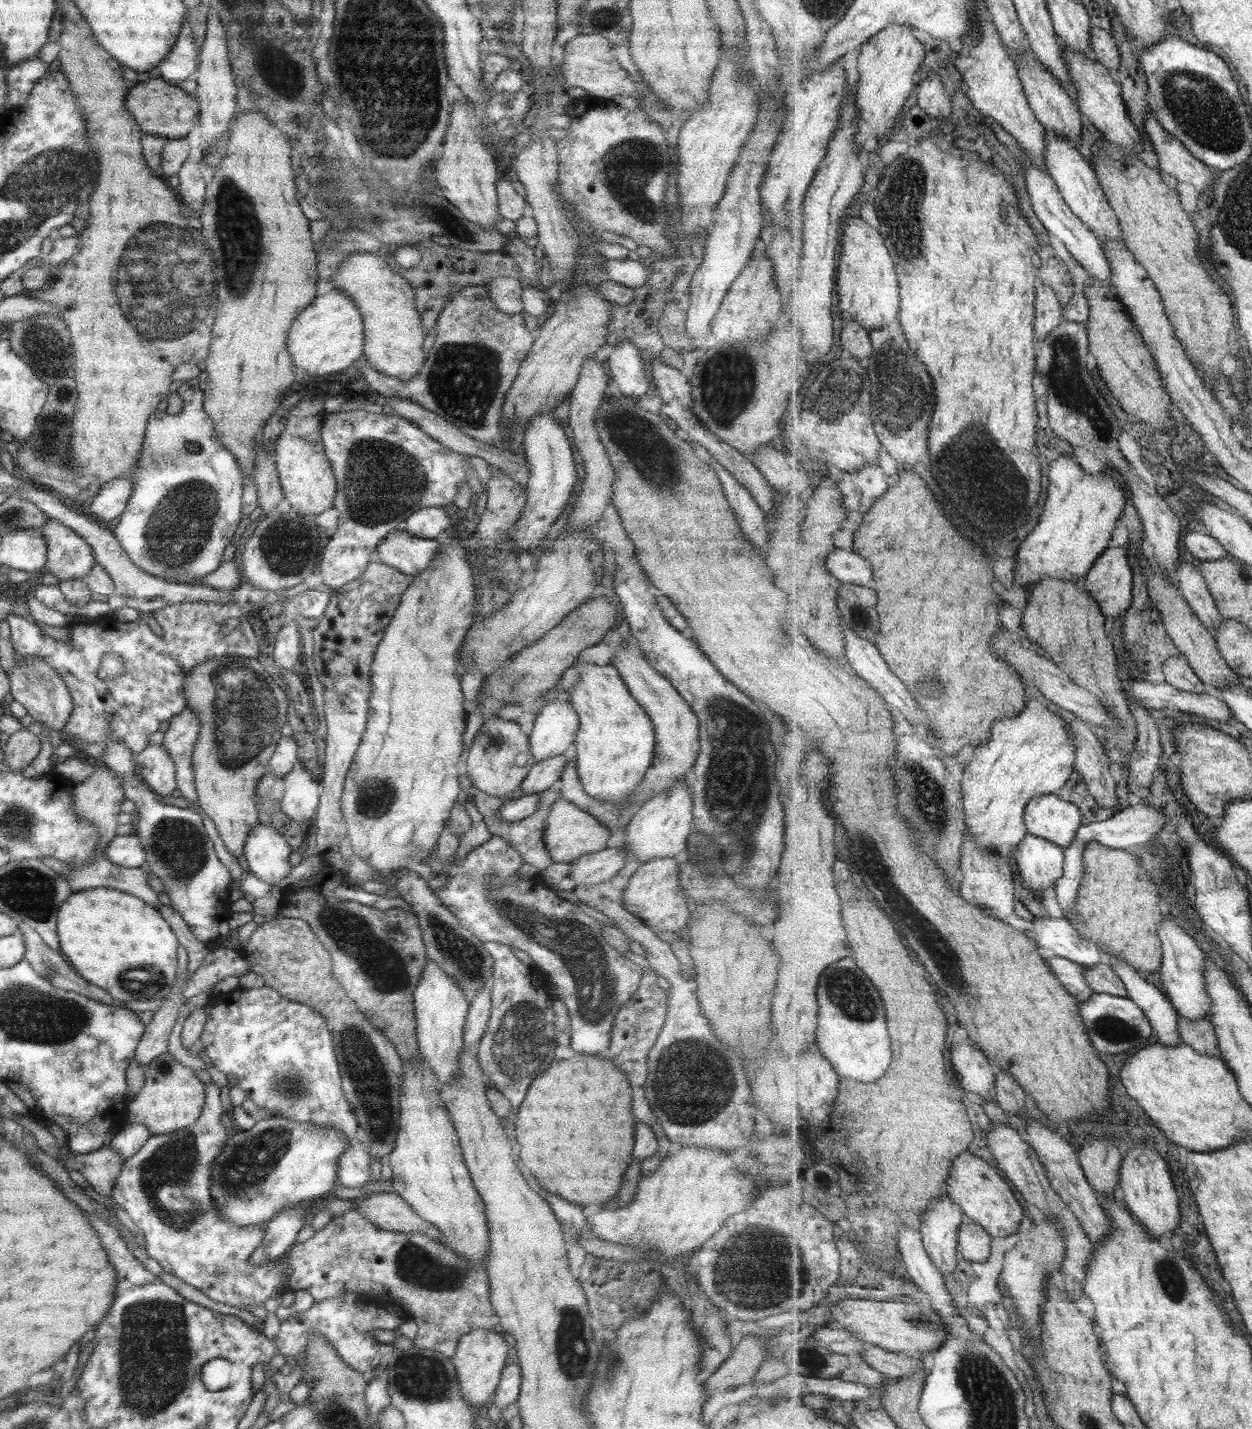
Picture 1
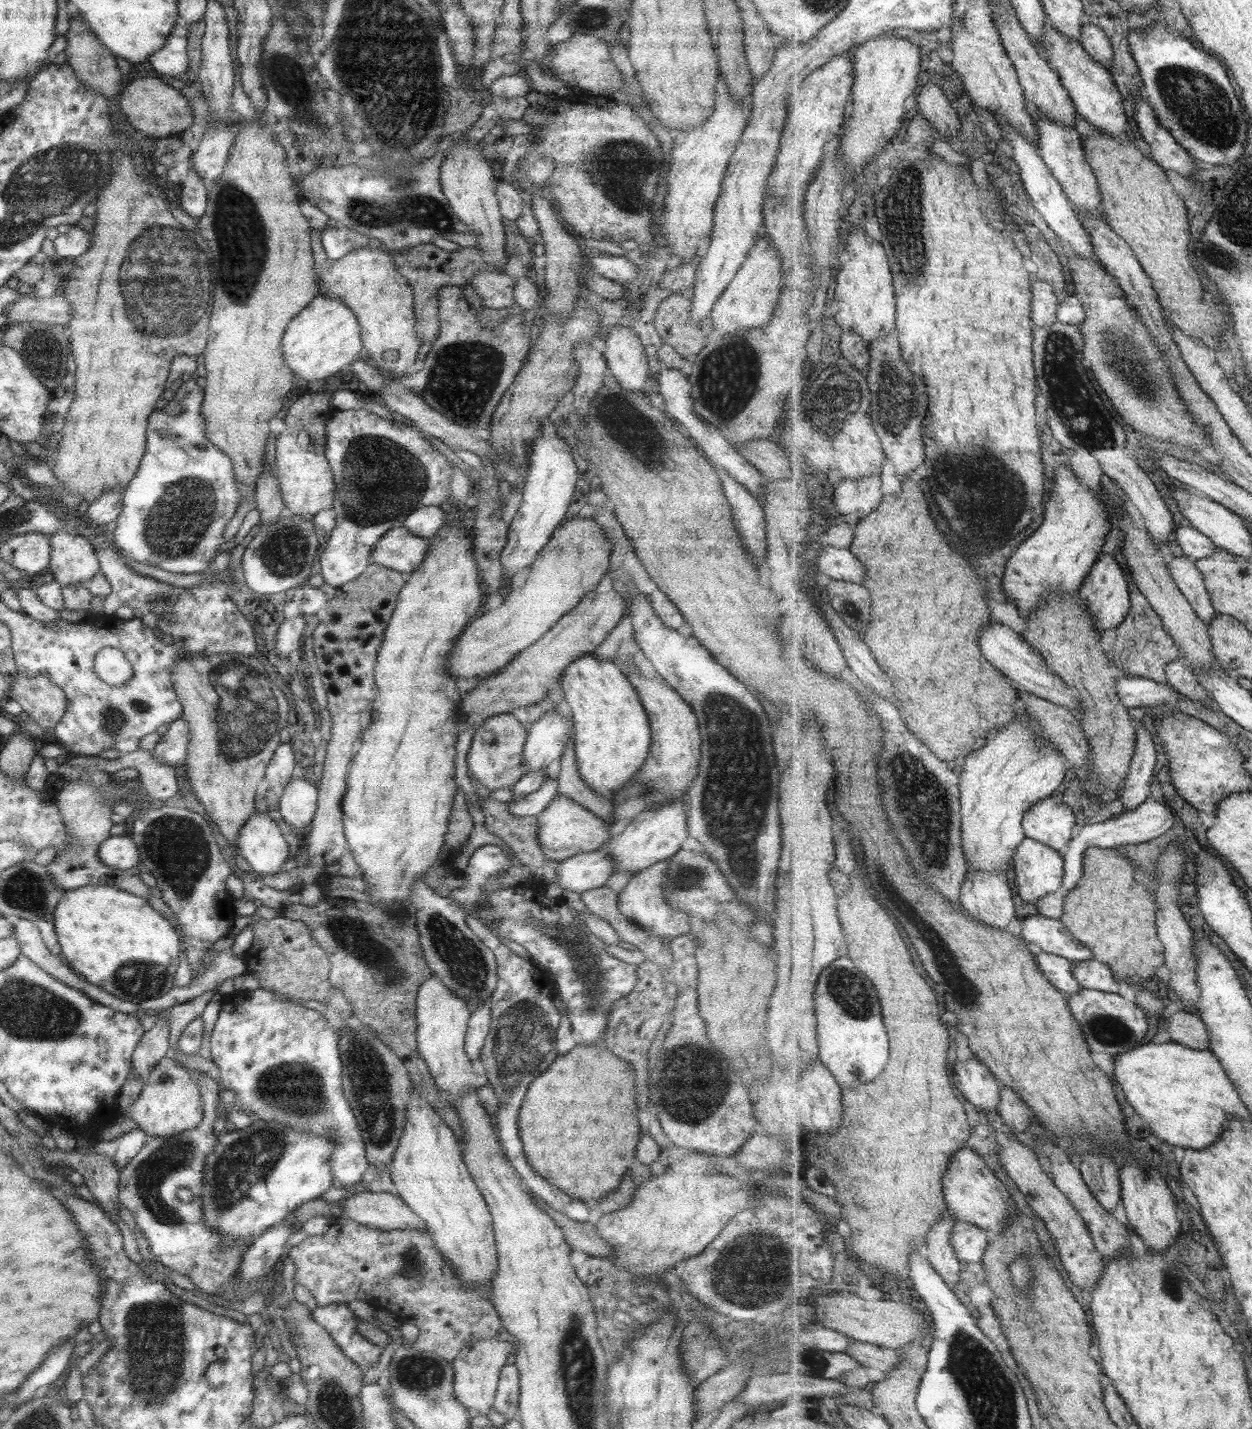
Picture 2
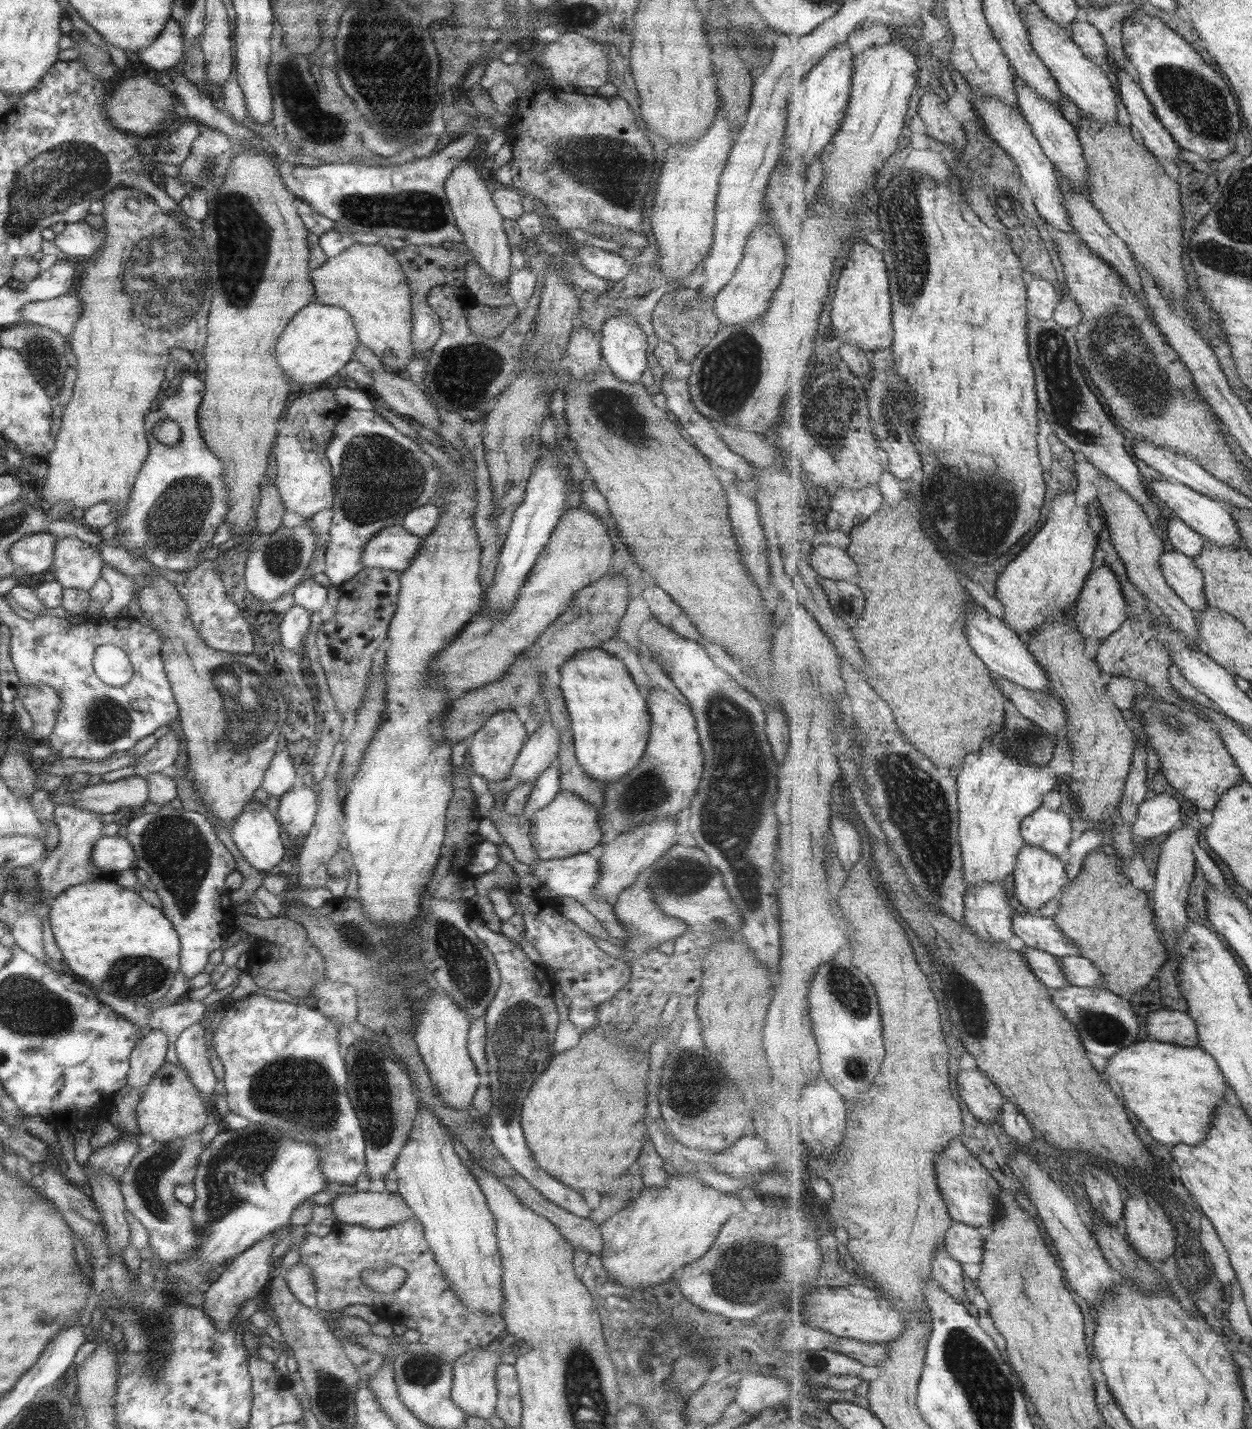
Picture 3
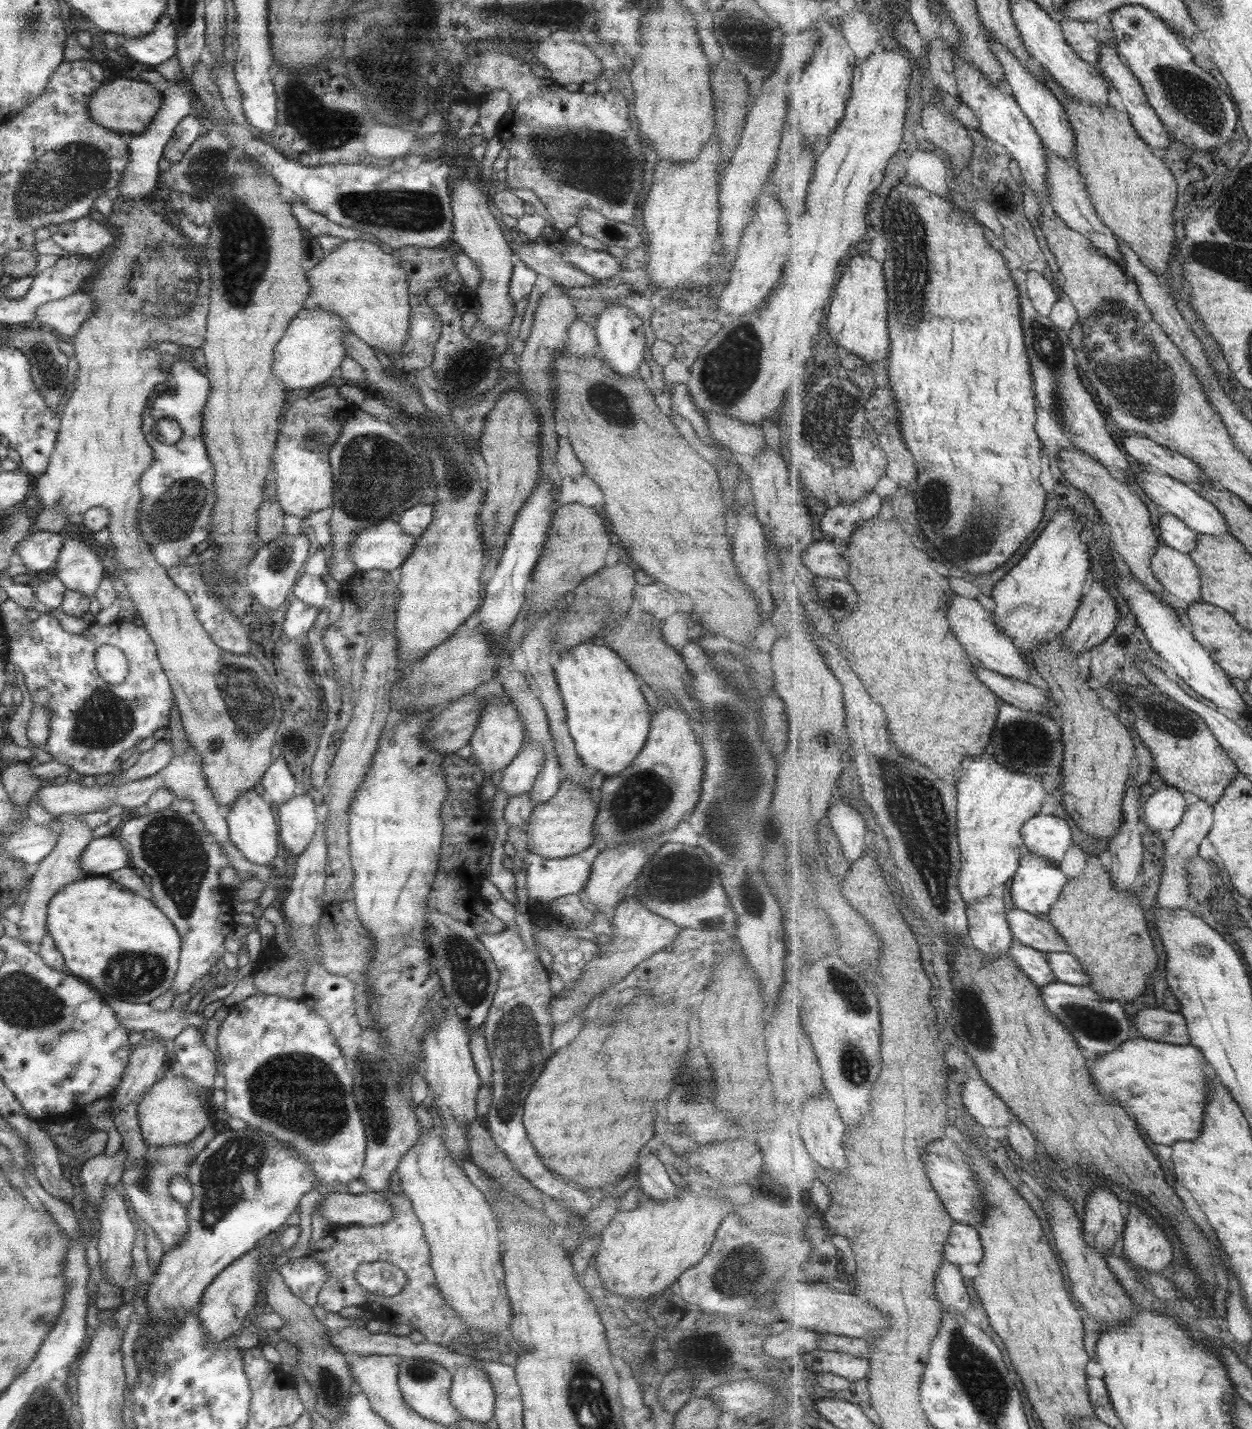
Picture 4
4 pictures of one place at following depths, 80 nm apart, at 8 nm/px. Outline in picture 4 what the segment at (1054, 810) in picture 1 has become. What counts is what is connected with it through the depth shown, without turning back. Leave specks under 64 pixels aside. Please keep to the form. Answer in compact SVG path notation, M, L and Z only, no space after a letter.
M1039 814L1022 828L1026 850L1034 851L1061 866L1069 849L1074 845L1071 825L1064 818Z

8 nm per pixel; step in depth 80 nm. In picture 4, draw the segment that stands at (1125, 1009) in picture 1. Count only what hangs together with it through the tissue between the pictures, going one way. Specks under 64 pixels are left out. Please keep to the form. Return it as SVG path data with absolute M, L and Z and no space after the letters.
M1055 981L1040 987L1043 1002L1067 1028L1070 1029L1075 1041L1088 1055L1100 1055L1113 1052L1123 1042L1135 1036L1133 1024L1129 1021L1127 1012L1123 1010L1124 1002L1103 998L1097 990L1089 985L1073 986Z

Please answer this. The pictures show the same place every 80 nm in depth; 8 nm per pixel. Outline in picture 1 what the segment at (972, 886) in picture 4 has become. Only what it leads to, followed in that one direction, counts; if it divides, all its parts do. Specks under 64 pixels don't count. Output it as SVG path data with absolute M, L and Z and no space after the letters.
M1038 688L1029 690L1029 698L1027 709L1023 709L1017 716L1000 718L994 722L990 741L974 749L974 756L965 766L965 773L960 780L964 792L966 832L972 834L979 846L988 852L1000 853L1001 856L1009 856L1009 852L1018 848L1028 835L1025 810L1029 801L1044 794L1059 792L1075 770L1076 746L1064 722L1065 713L1055 703L1047 700Z

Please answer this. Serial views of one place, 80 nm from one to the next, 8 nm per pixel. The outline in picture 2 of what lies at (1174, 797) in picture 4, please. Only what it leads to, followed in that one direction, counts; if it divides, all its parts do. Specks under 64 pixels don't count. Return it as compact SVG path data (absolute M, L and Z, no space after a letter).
M1145 801L1139 808L1131 812L1124 812L1117 818L1111 818L1105 822L1097 822L1086 824L1078 828L1075 837L1071 839L1064 855L1065 871L1063 890L1064 895L1068 895L1077 886L1077 883L1084 875L1084 856L1086 850L1092 846L1099 848L1114 849L1117 846L1125 846L1126 844L1141 844L1141 842L1149 842L1153 838L1163 836L1169 828L1173 828L1176 822L1176 812L1171 805L1159 801Z

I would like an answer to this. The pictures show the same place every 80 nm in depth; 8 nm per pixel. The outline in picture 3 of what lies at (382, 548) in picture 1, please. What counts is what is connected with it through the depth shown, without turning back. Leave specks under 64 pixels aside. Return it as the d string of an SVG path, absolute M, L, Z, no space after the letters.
M401 525L381 527L363 543L361 567L402 573L415 558L420 542L420 537L409 534Z

